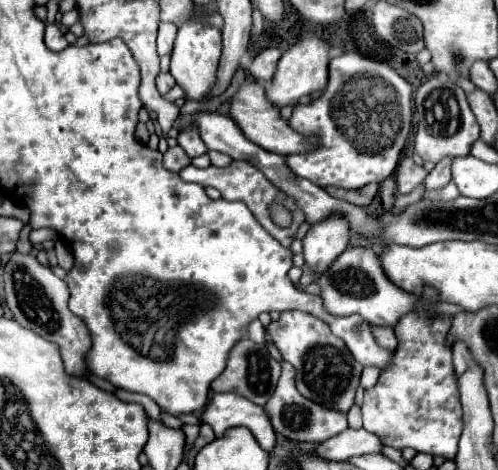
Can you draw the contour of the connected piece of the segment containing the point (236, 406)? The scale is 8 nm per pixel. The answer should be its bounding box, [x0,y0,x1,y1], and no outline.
[201,392,275,452]

